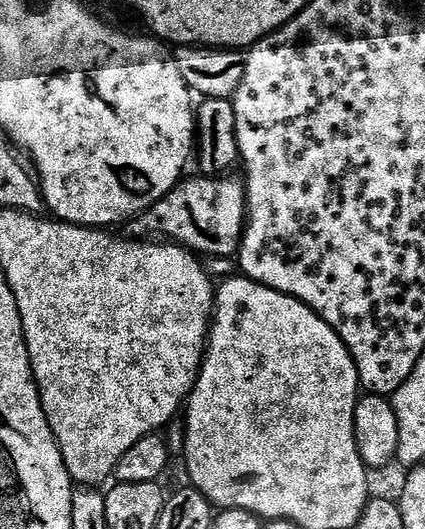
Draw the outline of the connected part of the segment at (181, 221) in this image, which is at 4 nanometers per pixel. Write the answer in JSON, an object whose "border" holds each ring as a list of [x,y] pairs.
{"border":[[[205,177],[202,183],[197,179],[186,178],[177,184],[168,195],[164,195],[154,207],[149,207],[140,217],[134,217],[124,224],[128,238],[133,241],[141,241],[146,238],[145,227],[149,231],[162,231],[170,235],[170,240],[176,241],[180,246],[188,249],[198,256],[229,258],[236,252],[237,244],[243,230],[243,210],[245,207],[244,188],[240,182],[232,183],[229,177]]]}

